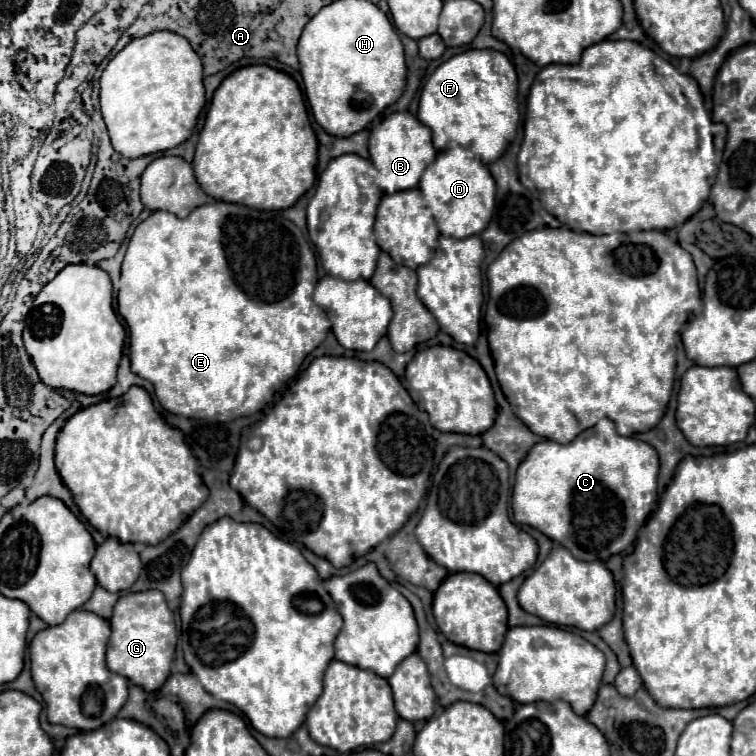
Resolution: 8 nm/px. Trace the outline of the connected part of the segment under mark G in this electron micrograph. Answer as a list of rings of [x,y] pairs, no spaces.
[[[153,589],[121,595],[115,603],[109,623],[113,633],[107,643],[107,667],[113,673],[119,673],[131,683],[143,687],[145,691],[161,689],[171,673],[171,663],[177,647],[177,627],[173,613],[167,607],[165,595]]]

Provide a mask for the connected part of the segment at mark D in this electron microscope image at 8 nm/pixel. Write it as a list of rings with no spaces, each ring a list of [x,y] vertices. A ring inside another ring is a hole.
[[[461,145],[439,151],[419,181],[419,191],[423,193],[425,203],[429,203],[439,231],[455,239],[477,235],[487,227],[496,207],[496,189],[489,167],[477,161],[475,155]]]

